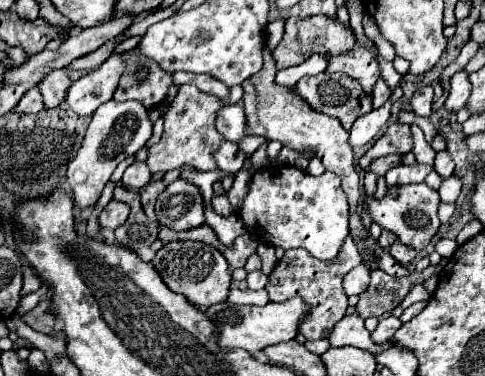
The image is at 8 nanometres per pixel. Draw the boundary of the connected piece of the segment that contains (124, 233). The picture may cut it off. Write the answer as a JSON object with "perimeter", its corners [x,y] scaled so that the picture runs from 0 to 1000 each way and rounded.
{"perimeter":[[[239,495],[235,505],[235,527],[252,532],[268,548],[268,574],[260,585],[260,596],[252,596],[247,606],[235,612],[239,638],[252,654],[268,654],[268,665],[289,665],[289,660],[305,660],[326,622],[326,596],[309,590],[289,548],[289,516],[276,505],[256,505],[252,495]]]}

